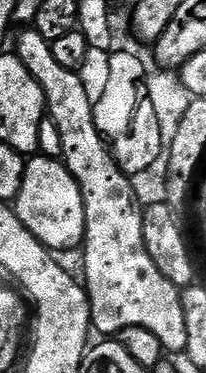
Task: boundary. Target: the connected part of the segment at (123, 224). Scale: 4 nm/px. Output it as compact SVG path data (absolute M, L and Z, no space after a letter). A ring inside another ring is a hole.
M29 29L25 32L17 45L17 54L33 73L35 80L42 85L48 118L57 125L57 133L61 133L67 168L78 181L85 201L87 238L81 254L87 300L95 309L111 307L107 311L107 319L115 329L149 329L149 333L155 334L157 341L161 341L164 352L186 352L183 297L180 288L170 283L161 269L153 265L153 257L149 257L143 232L145 207L139 204L139 195L131 184L134 183L132 176L119 168L107 150L107 144L100 137L95 124L95 108L89 101L80 74L62 69L53 60L50 44L40 37L38 31Z

